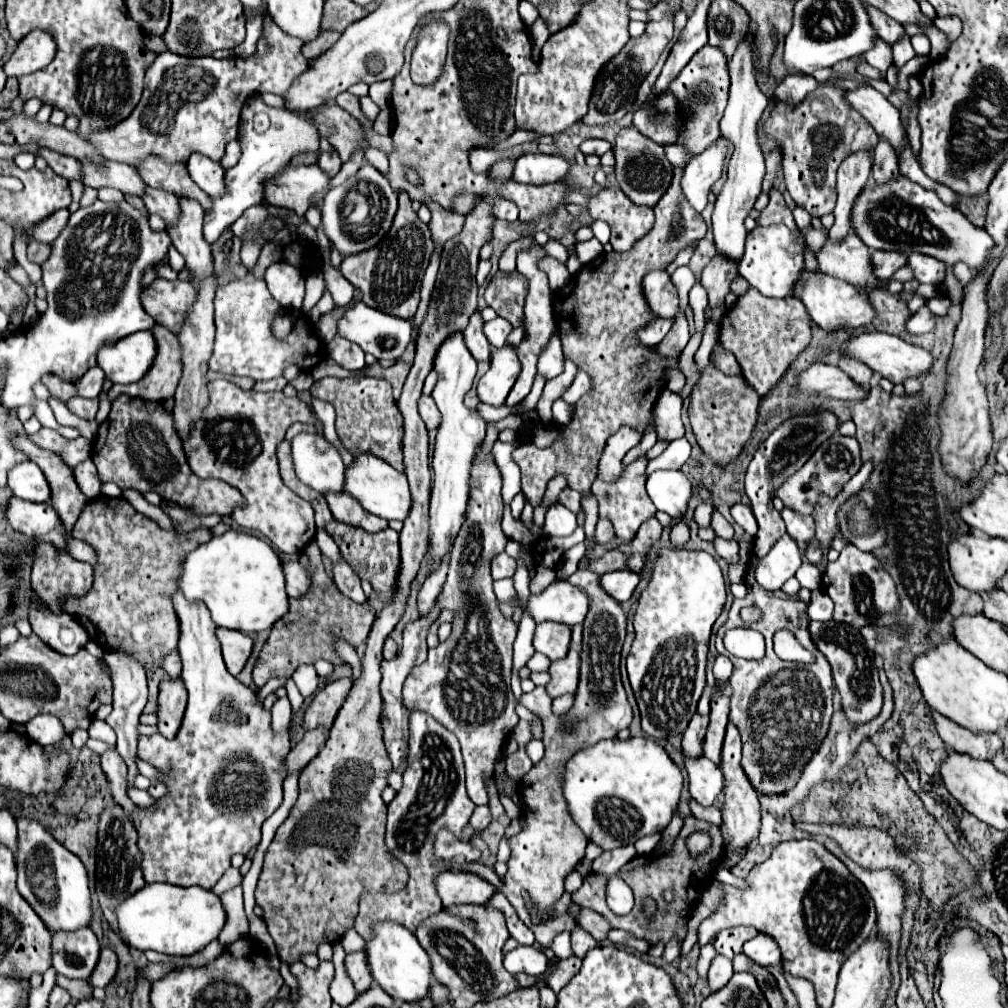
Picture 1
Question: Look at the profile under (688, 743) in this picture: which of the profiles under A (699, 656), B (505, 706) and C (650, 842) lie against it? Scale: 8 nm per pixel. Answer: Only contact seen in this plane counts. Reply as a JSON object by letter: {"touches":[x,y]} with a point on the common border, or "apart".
{"A":{"touches":[689,722]},"B":"apart","C":"apart"}

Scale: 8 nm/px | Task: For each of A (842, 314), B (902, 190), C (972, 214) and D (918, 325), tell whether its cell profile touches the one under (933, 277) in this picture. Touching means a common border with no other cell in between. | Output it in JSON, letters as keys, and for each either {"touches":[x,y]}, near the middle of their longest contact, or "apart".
{"A":"apart","B":{"touches":[928,255]},"C":"apart","D":"apart"}

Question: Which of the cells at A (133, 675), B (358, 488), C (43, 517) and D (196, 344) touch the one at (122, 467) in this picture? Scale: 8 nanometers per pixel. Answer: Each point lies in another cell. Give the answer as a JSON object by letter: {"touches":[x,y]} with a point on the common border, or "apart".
{"A":"apart","B":"apart","C":"apart","D":{"touches":[175,427]}}

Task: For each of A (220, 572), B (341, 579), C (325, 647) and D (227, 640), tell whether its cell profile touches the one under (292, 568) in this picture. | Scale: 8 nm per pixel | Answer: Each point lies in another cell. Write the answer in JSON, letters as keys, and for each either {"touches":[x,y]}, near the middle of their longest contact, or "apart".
{"A":{"touches":[284,580]},"B":"apart","C":{"touches":[304,594]},"D":"apart"}

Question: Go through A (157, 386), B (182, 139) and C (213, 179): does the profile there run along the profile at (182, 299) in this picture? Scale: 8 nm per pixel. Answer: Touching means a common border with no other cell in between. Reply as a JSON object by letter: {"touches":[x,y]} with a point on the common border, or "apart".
{"A":{"touches":[166,327]},"B":"apart","C":"apart"}

